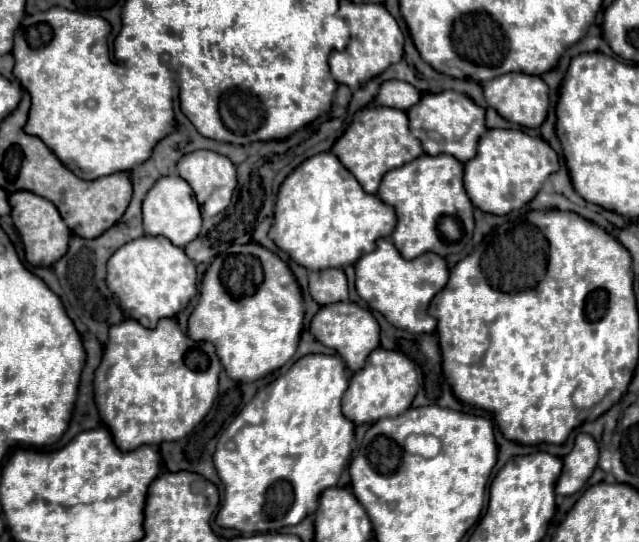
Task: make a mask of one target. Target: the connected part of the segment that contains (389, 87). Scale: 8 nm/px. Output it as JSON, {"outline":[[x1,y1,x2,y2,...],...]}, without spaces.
{"outline":[[388,80,380,86,380,92,378,92,374,104,408,110,410,106,414,106,420,100,420,96,422,94,412,84,402,82,402,80]]}

